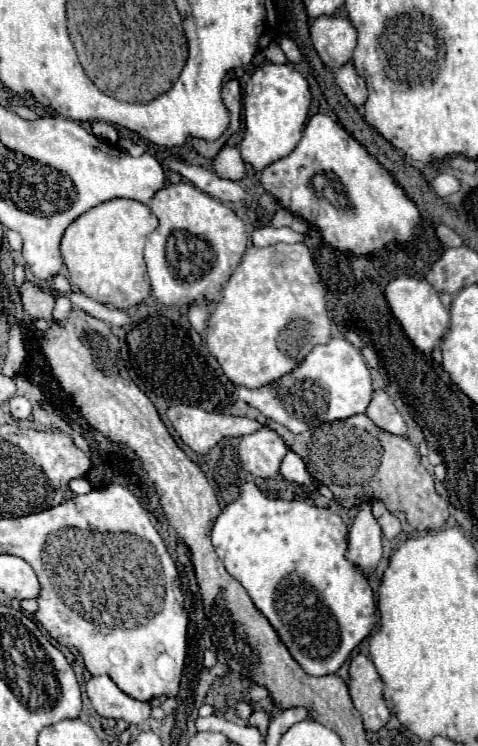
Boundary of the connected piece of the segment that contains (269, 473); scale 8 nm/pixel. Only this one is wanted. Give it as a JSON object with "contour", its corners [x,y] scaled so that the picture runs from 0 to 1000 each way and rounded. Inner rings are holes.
{"contour":[[[548,572],[536,580],[502,586],[502,621],[510,629],[519,629],[531,639],[569,642],[586,631],[586,621],[603,607],[603,597],[590,591],[590,586]]]}

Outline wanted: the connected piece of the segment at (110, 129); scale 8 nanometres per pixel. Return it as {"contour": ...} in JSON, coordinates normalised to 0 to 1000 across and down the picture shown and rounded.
{"contour":[[[213,162],[192,165],[192,178],[201,184],[218,186],[218,189],[230,189],[230,192],[243,192],[247,189],[247,178],[243,178],[238,168],[230,168],[230,165],[213,165]]]}

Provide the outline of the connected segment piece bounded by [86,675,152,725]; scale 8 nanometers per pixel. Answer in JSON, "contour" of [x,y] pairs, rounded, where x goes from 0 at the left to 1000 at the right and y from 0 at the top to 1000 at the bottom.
{"contour":[[[226,905],[192,908],[180,916],[180,932],[201,956],[218,964],[259,964],[285,972],[301,969],[318,953],[314,942],[285,940],[264,929],[255,929]]]}

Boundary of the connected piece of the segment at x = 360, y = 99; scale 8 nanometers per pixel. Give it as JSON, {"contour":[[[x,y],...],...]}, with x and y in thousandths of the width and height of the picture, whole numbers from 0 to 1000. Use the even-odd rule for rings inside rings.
{"contour":[[[736,82],[715,87],[711,95],[703,95],[703,114],[720,122],[720,127],[732,133],[736,141],[745,141],[745,143],[762,141],[766,127],[770,127],[766,111],[762,111],[762,103],[736,87]]]}

